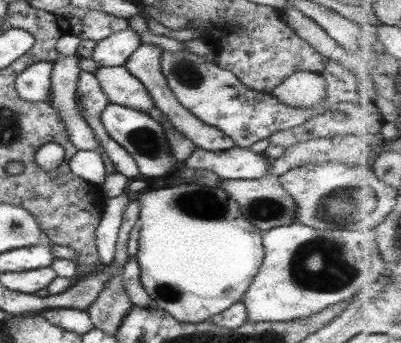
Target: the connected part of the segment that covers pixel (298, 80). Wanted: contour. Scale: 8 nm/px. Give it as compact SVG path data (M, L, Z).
M295 72L269 93L283 104L301 109L319 103L325 97L325 85L319 74Z

